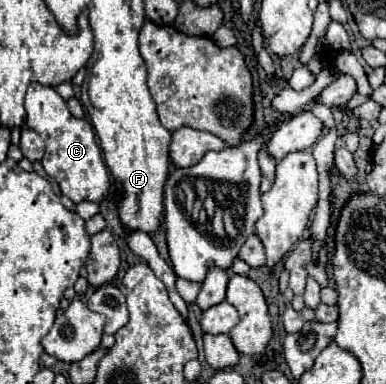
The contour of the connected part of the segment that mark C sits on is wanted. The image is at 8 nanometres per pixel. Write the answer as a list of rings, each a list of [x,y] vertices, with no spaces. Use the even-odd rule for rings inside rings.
[[[39,83],[29,85],[25,97],[25,109],[27,109],[25,125],[31,131],[45,137],[47,147],[41,163],[45,173],[59,183],[61,193],[67,195],[73,203],[81,203],[81,201],[101,203],[111,187],[111,177],[107,173],[91,123],[87,119],[75,119],[69,113],[67,103],[59,97],[59,93],[53,87],[43,87]]]

